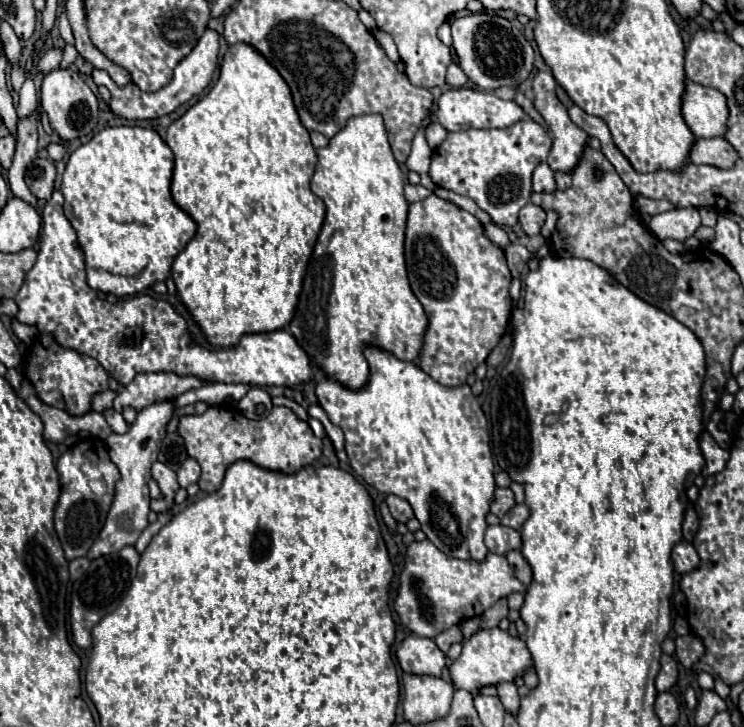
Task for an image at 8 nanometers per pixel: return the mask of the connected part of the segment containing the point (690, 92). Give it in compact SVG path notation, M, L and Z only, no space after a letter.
M687 80L683 96L683 118L695 138L715 138L727 134L727 98L715 88L705 88Z

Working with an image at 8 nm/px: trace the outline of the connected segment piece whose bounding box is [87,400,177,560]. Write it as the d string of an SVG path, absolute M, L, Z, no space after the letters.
M163 400L163 402L155 402L147 408L143 408L141 412L137 412L137 420L131 424L127 434L111 434L107 438L107 446L109 446L109 454L111 460L117 464L119 472L121 472L121 480L117 482L117 494L115 494L115 502L109 510L109 516L105 520L103 530L99 532L99 538L93 542L87 558L99 558L103 554L113 554L119 552L123 546L133 546L139 538L139 534L145 530L147 522L147 514L149 514L149 480L151 480L151 464L157 460L157 452L161 442L167 436L167 424L171 422L173 414L175 414L175 404L173 400Z

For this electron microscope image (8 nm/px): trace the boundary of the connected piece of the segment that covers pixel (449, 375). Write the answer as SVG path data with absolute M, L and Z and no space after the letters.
M435 194L421 202L409 204L409 218L407 218L407 234L405 234L405 260L411 290L417 300L423 304L429 328L425 332L425 346L421 350L419 366L427 372L435 382L455 388L465 384L467 376L475 372L479 364L483 364L489 352L499 344L511 316L511 272L505 262L505 254L499 246L495 246L481 226L481 222Z

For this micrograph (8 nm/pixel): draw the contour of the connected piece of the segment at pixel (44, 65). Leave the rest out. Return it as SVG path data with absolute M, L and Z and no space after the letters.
M59 48L47 50L47 52L39 58L39 62L37 62L37 70L45 74L45 72L49 72L49 70L59 68L59 62L61 62L61 50L59 50Z

